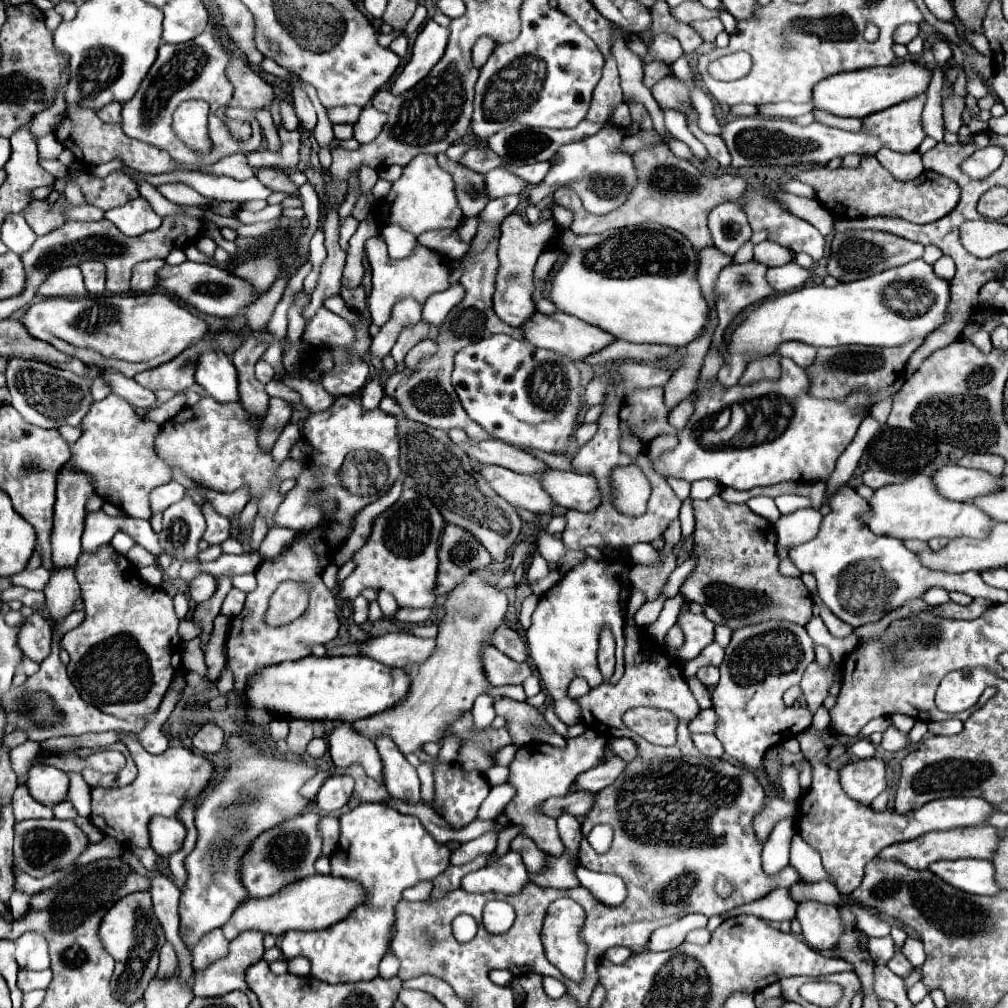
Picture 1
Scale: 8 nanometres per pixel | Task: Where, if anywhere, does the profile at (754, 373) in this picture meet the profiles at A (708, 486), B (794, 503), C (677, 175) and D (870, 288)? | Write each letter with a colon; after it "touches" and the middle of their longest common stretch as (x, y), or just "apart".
A: apart
B: apart
C: apart
D: touches (743, 372)

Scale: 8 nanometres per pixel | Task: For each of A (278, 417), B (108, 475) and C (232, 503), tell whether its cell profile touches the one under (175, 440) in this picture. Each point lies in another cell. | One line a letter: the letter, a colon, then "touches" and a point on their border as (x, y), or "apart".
A: touches (257, 439)
B: touches (156, 453)
C: touches (233, 490)

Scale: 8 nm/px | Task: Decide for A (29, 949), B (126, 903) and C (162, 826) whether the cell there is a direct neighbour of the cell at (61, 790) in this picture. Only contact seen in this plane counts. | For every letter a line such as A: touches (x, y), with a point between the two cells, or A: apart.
A: apart
B: apart
C: apart

